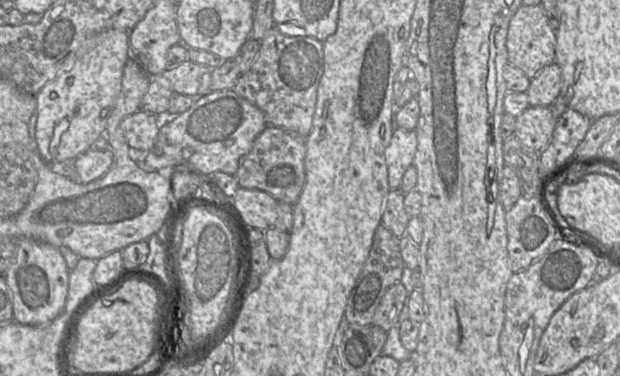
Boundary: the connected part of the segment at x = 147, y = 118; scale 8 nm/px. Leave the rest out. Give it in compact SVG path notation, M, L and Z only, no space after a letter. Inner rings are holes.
M139 109L125 117L120 126L129 147L140 151L150 151L155 145L162 120L154 114Z

